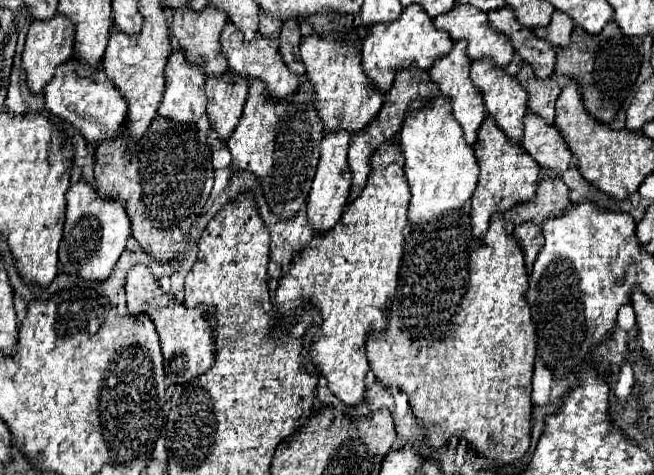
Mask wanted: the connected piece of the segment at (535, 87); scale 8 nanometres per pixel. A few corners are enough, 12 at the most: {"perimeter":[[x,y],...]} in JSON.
{"perimeter":[[525,65],[517,79],[529,93],[529,109],[555,121],[557,81],[535,77]]}

